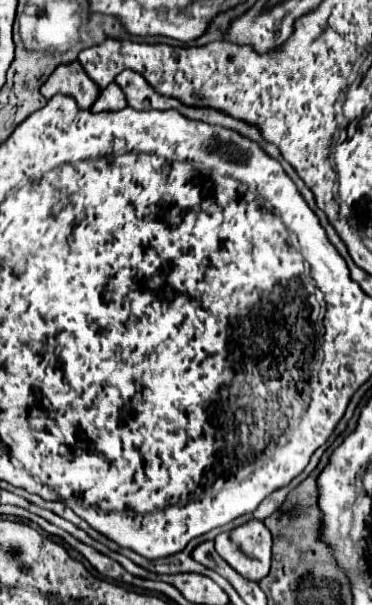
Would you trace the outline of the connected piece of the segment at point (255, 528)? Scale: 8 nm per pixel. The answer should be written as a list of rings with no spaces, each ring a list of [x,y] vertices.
[[[259,520],[223,532],[215,538],[215,550],[241,576],[259,582],[271,566],[271,534]]]

